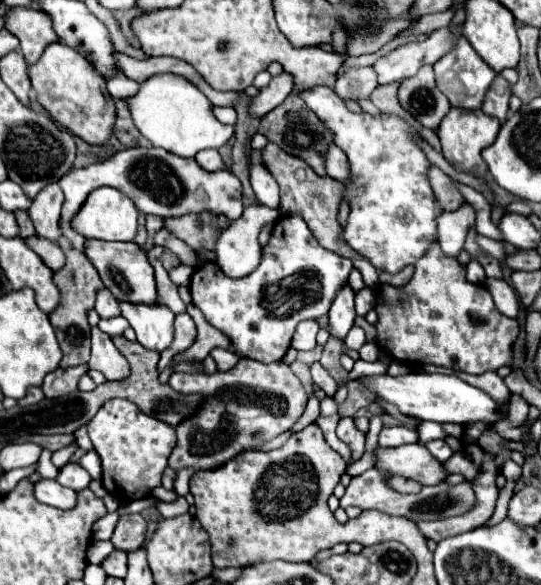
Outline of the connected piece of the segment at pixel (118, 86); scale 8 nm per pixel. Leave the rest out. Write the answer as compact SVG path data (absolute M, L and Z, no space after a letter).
M118 73L116 77L112 77L108 81L108 93L112 97L120 97L120 99L128 99L130 95L136 95L138 93L138 83L128 79L126 75Z

